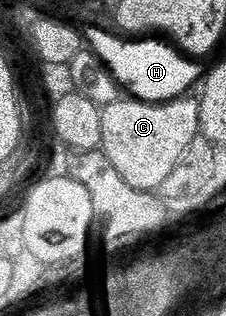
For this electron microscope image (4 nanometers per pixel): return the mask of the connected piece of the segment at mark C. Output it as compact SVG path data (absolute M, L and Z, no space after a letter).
M192 96L169 102L131 101L121 100L103 107L100 146L126 184L156 192L162 180L174 172L178 160L182 160L182 152L186 152L200 134L200 103Z

